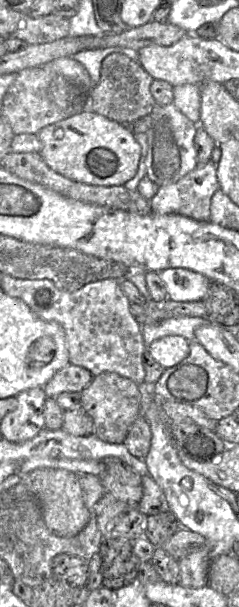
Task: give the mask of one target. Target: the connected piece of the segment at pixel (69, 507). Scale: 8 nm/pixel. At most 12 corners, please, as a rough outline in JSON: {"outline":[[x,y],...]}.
{"outline":[[38,468],[21,476],[51,532],[72,537],[89,511],[78,474]]}

